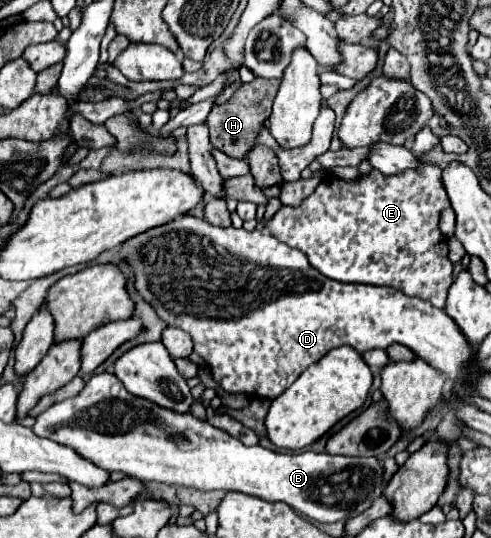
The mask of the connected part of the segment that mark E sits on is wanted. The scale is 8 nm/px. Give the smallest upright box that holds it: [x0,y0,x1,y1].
[264,161,454,309]

